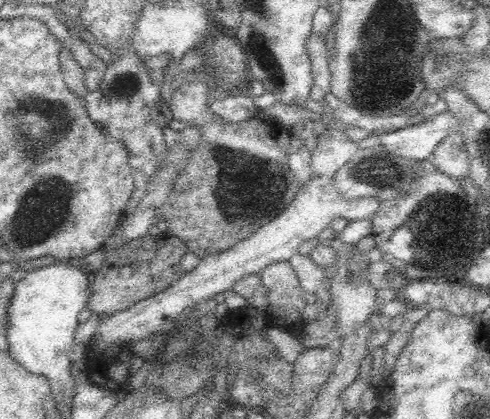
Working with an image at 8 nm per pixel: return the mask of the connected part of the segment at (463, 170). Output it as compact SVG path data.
M459 129L449 132L432 152L431 163L446 176L459 182L469 173L469 156Z

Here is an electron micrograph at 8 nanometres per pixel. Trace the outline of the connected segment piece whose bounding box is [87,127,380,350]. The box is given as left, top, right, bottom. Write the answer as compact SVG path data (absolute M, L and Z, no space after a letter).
M330 128L318 136L312 150L312 174L310 180L300 187L296 198L282 212L255 230L246 240L237 242L224 252L216 252L202 258L201 262L173 286L150 298L146 298L126 310L120 310L110 316L103 316L98 323L94 336L87 346L100 347L107 350L110 346L126 345L148 338L152 332L160 330L164 324L174 326L184 320L188 311L194 306L215 297L218 293L226 293L242 278L252 274L260 276L262 269L274 262L289 261L300 242L316 238L323 228L330 226L334 218L346 218L348 221L372 219L378 210L380 200L374 197L344 198L335 187L335 172L348 162L357 152L358 145L349 139L339 128Z

